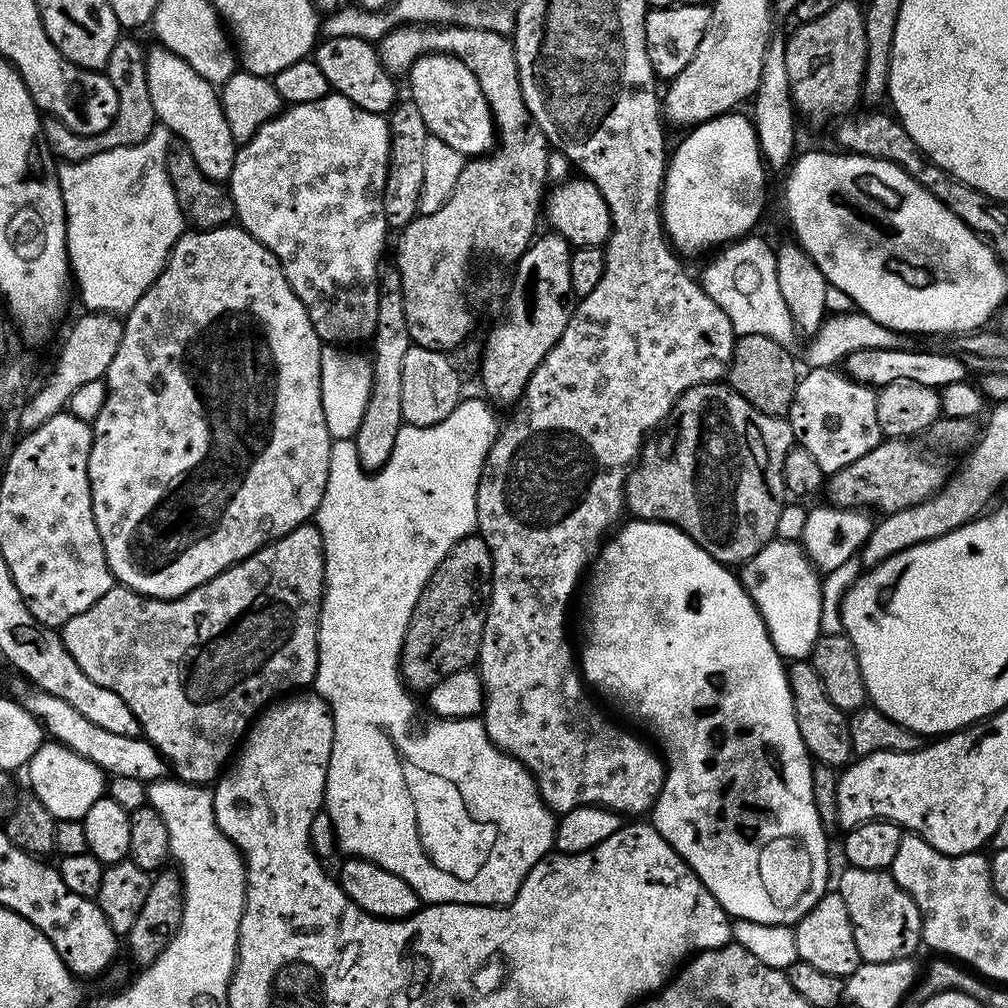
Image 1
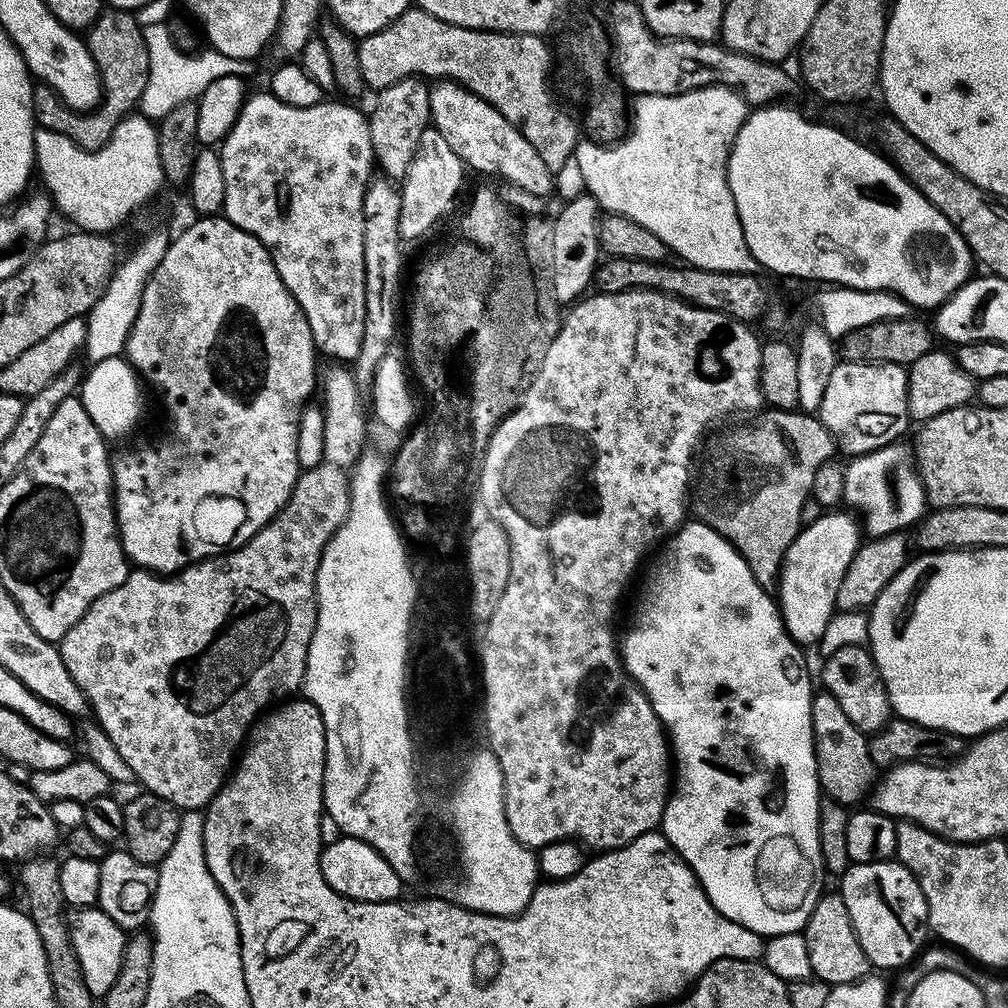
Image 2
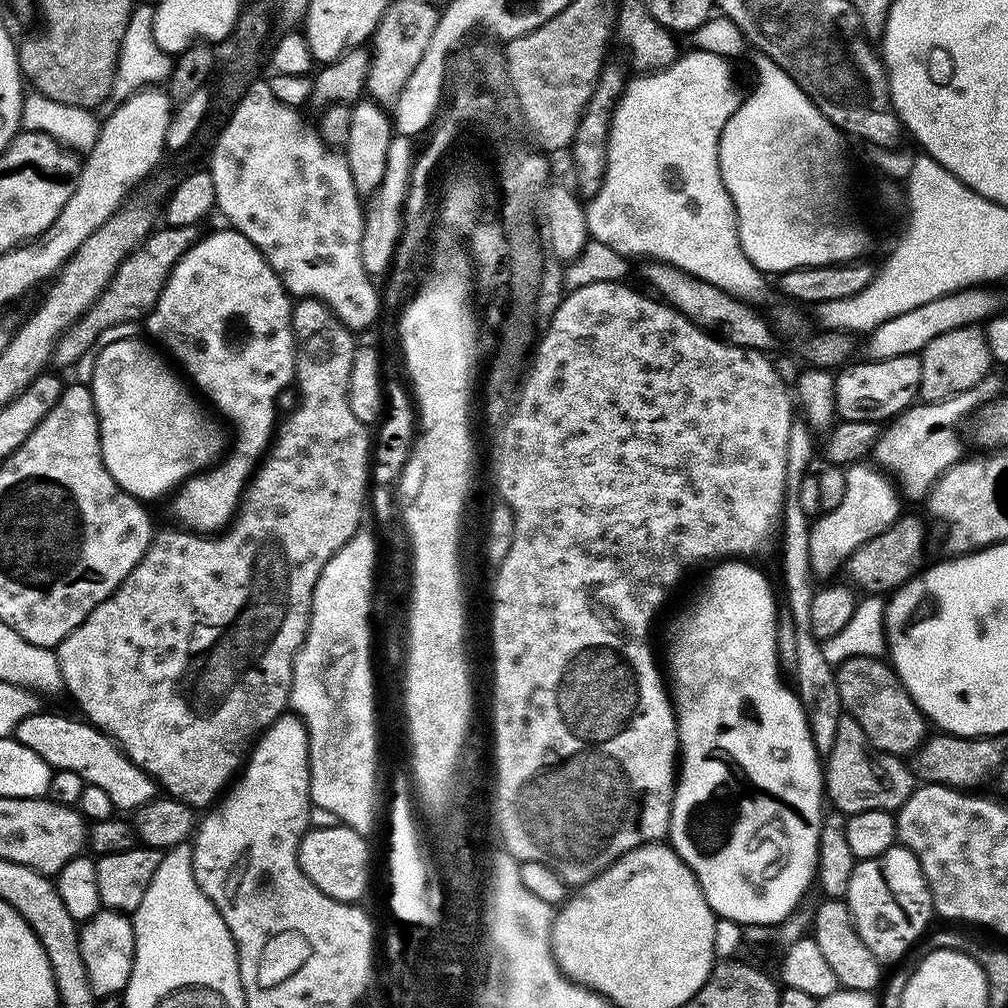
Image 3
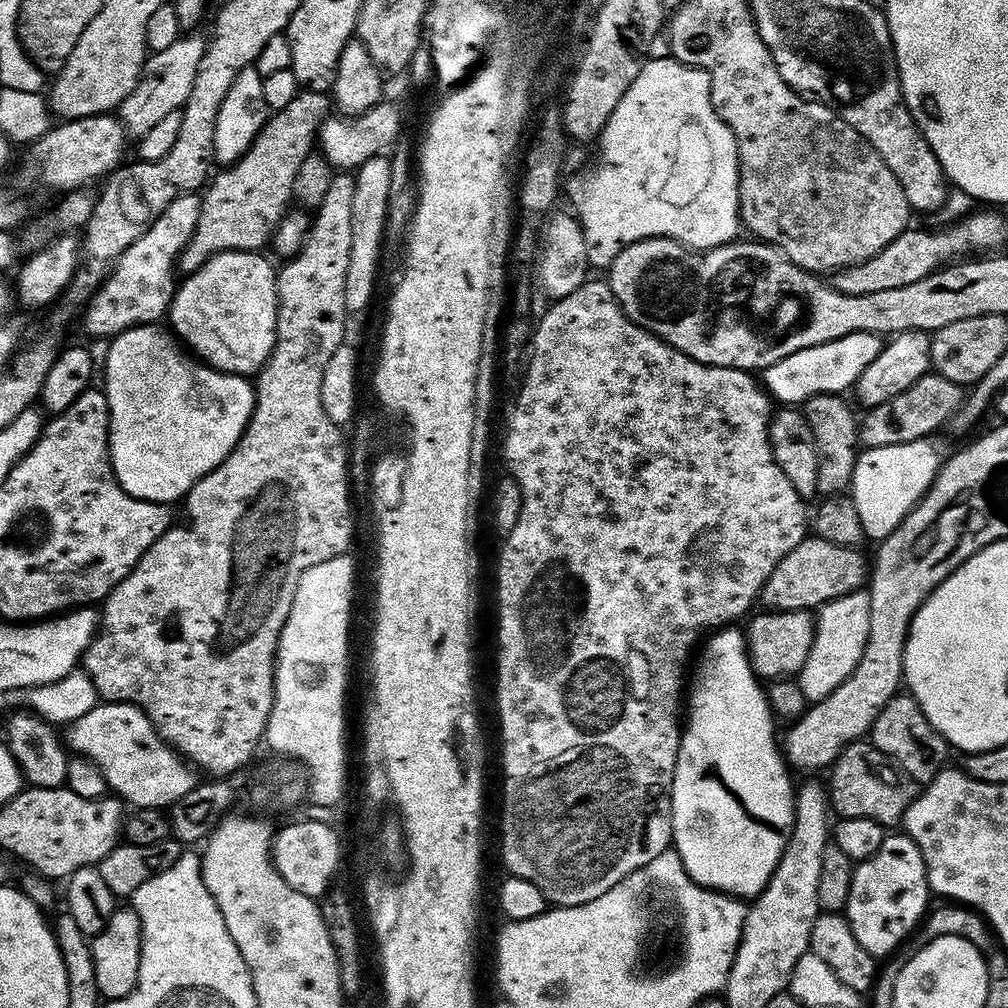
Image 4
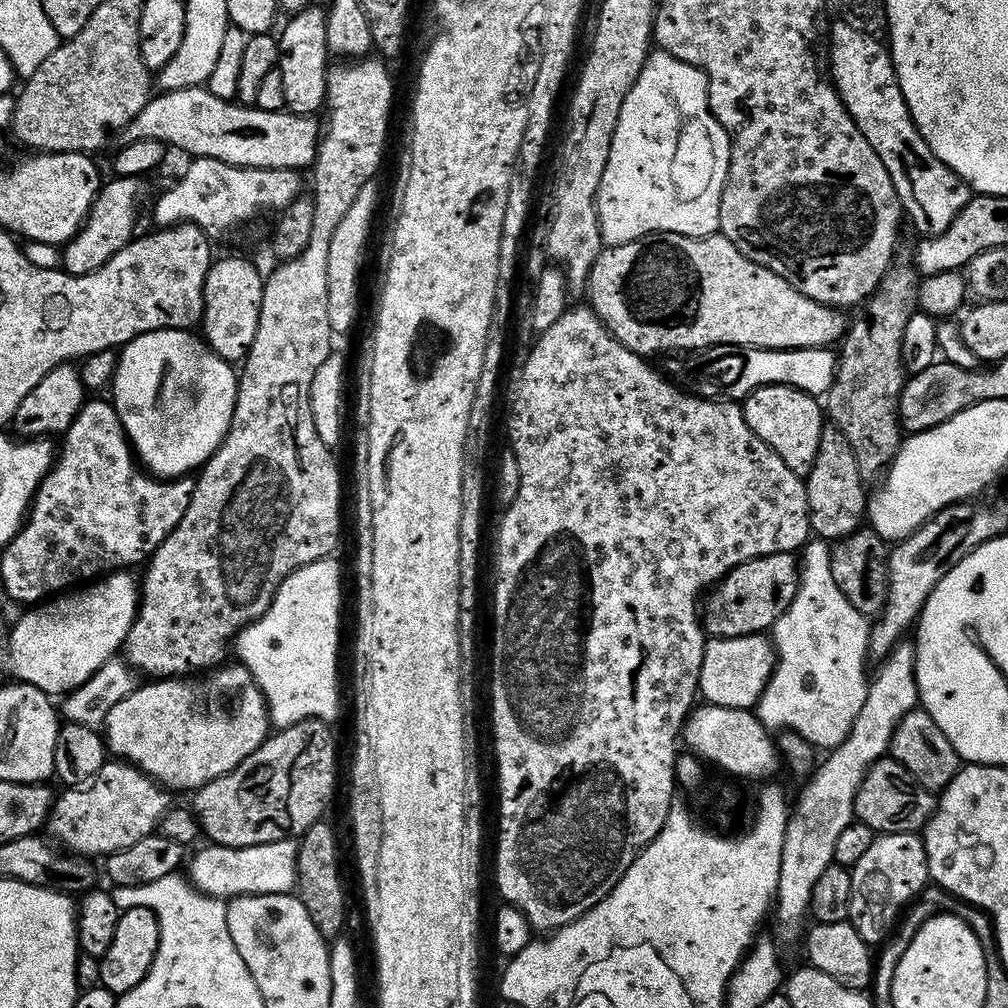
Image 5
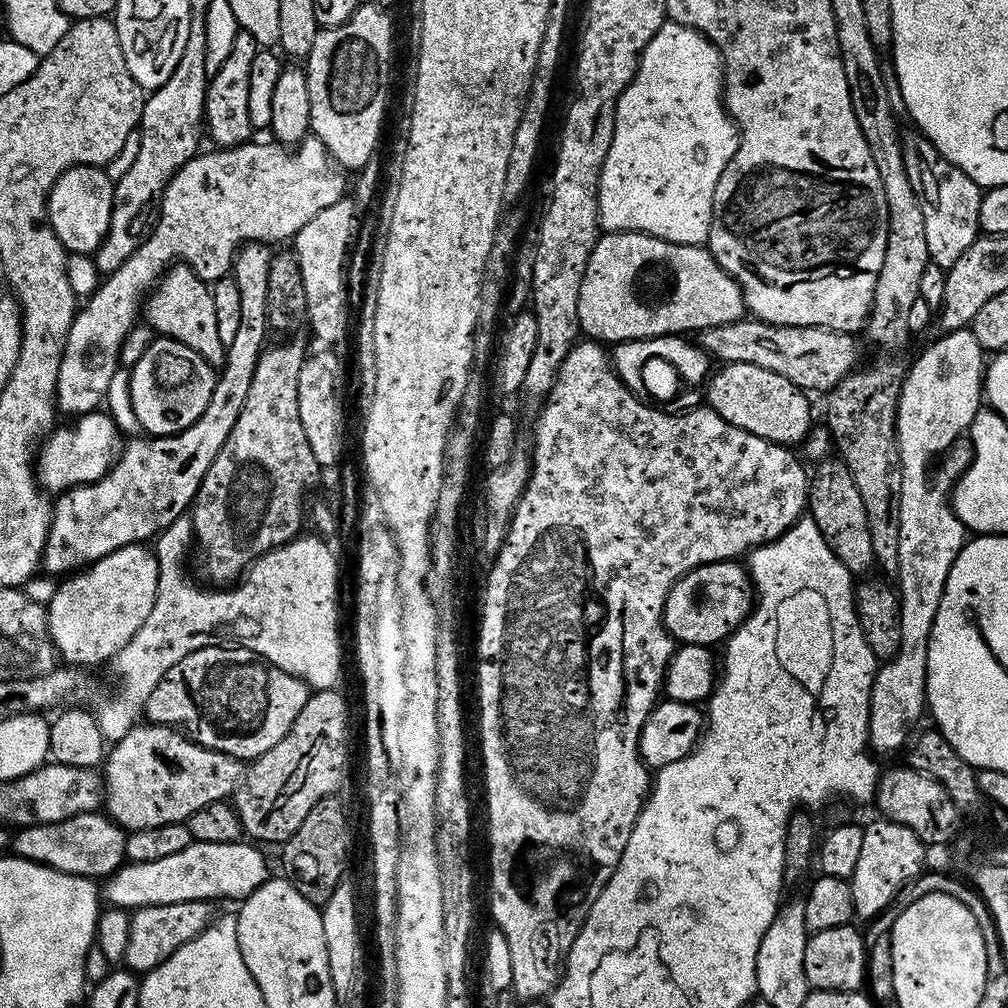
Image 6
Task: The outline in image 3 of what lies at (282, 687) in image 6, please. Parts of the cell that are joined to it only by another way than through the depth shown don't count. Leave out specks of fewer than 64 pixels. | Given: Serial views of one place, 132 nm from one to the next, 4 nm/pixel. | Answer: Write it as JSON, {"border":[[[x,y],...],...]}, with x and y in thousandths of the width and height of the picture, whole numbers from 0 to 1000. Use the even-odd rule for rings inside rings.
{"border":[[[37,704],[34,708],[22,712],[22,716],[18,716],[14,732],[18,736],[22,736],[22,740],[30,740],[30,744],[34,744],[34,748],[38,748],[38,752],[45,754],[54,764],[72,766],[77,768],[77,772],[81,772],[84,778],[92,778],[99,781],[108,790],[112,803],[118,804],[120,807],[130,807],[132,804],[141,801],[145,796],[156,793],[157,779],[155,775],[146,770],[122,746],[115,735],[110,734],[101,723],[95,722],[92,718],[87,717],[86,714],[72,710],[59,710],[56,706]]]}

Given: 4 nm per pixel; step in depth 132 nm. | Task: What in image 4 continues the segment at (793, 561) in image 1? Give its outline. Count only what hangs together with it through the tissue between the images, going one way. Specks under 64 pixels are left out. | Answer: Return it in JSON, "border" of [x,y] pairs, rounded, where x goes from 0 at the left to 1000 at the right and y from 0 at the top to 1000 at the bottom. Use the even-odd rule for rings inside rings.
{"border":[[[918,435],[891,442],[857,444],[850,451],[843,491],[847,502],[851,502],[851,514],[855,514],[857,530],[862,537],[872,538],[884,530],[924,482],[935,459],[935,451],[925,438]]]}

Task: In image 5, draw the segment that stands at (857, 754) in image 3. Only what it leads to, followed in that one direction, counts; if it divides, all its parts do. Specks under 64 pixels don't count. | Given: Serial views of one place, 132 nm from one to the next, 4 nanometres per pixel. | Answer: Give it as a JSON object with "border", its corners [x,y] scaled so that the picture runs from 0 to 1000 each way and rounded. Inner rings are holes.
{"border":[[[884,749],[869,754],[859,764],[851,788],[847,792],[848,813],[865,821],[866,826],[908,825],[916,822],[917,816],[929,803],[930,791],[921,786]]]}

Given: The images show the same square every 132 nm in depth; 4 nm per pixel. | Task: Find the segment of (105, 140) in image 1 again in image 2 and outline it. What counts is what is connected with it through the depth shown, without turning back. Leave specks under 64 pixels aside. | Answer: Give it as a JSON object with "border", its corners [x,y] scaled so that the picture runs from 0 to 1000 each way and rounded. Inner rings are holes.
{"border":[[[107,10],[104,16],[103,13],[96,15],[93,27],[87,34],[85,43],[91,51],[91,57],[95,59],[95,66],[99,69],[101,80],[99,102],[90,113],[77,114],[56,94],[54,88],[46,83],[37,82],[33,89],[33,117],[39,126],[63,133],[77,144],[95,145],[109,135],[118,118],[126,116],[132,110],[144,83],[147,54],[146,46],[143,44],[143,33],[137,27],[136,17],[130,11]]]}

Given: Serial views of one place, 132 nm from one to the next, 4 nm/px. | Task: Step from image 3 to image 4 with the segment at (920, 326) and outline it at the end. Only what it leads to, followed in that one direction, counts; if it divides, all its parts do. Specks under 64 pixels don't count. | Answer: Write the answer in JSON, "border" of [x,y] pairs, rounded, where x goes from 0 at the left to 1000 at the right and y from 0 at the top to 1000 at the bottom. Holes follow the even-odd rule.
{"border":[[[849,328],[847,331],[836,332],[827,339],[789,348],[788,351],[766,360],[764,364],[757,366],[756,380],[767,396],[776,398],[780,403],[795,402],[813,390],[835,391],[839,389],[839,385],[844,386],[848,382],[859,363],[867,359],[874,350],[876,342],[877,337],[872,330]]]}

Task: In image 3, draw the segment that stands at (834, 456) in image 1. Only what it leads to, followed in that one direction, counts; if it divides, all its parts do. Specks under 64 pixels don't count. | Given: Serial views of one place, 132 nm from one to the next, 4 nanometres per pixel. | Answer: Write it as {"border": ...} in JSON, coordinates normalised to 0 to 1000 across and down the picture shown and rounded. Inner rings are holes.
{"border":[[[912,352],[858,356],[858,361],[842,360],[829,373],[829,412],[833,417],[869,421],[884,418],[910,400],[915,379]]]}

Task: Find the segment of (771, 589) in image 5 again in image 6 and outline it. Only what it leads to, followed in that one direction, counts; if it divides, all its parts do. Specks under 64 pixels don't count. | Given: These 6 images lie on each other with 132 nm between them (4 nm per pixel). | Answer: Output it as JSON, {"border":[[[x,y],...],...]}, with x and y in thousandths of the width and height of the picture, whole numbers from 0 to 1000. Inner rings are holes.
{"border":[[[733,555],[693,560],[669,577],[659,598],[659,623],[675,639],[710,641],[710,638],[721,636],[726,627],[736,621],[747,602],[746,573]]]}

